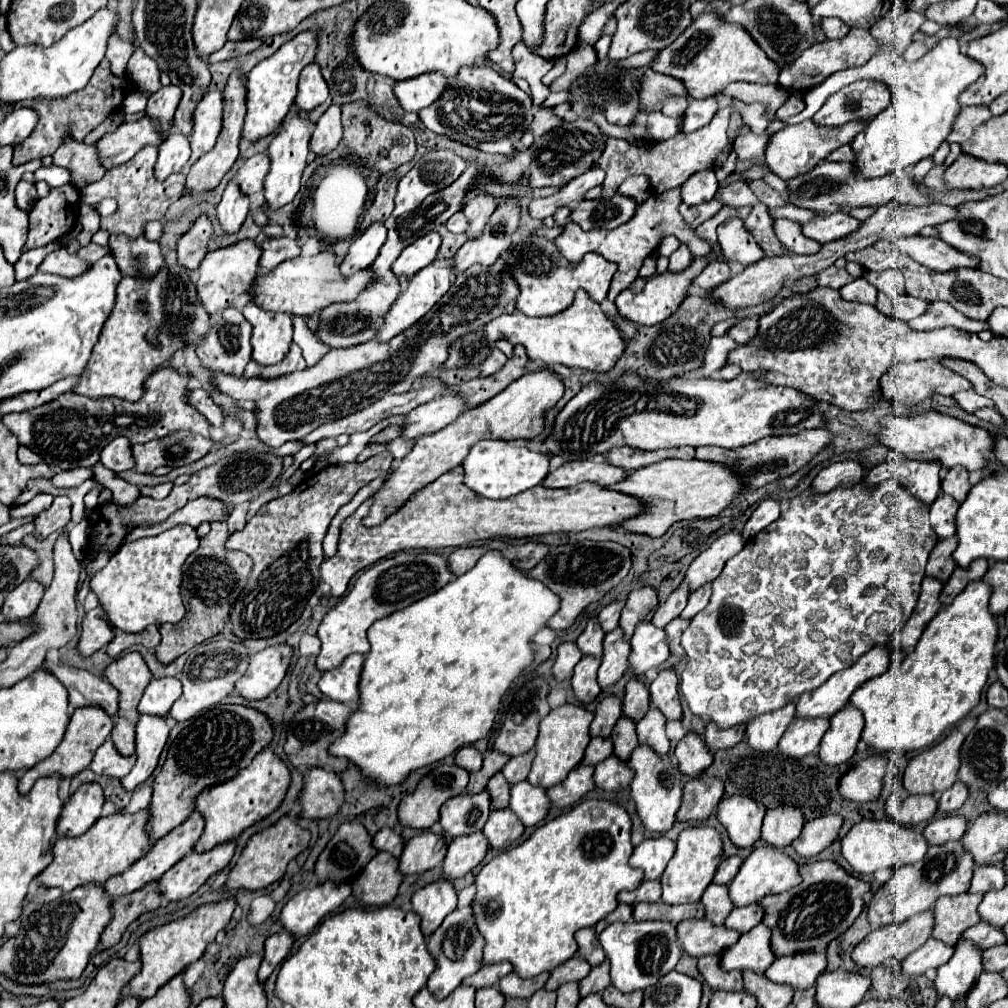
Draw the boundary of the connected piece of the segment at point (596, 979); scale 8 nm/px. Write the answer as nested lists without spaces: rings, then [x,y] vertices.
[[[607,959],[599,965],[599,967],[593,967],[591,973],[579,981],[579,991],[581,991],[581,997],[589,995],[589,993],[599,993],[603,991],[607,985],[611,983],[611,977],[609,977],[609,963]]]

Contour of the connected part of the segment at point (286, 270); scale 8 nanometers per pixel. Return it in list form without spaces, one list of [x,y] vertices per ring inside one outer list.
[[[323,251],[313,257],[295,257],[287,259],[267,275],[257,275],[255,283],[249,289],[251,299],[259,303],[265,311],[273,313],[289,313],[289,315],[313,315],[331,303],[353,301],[361,289],[365,289],[373,281],[373,273],[363,269],[349,279],[343,279],[339,273],[337,257],[329,251]]]

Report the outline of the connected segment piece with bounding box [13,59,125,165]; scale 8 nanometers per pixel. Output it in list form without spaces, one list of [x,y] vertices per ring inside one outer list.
[[[103,59],[99,63],[99,67],[95,69],[89,85],[77,93],[71,93],[63,99],[55,99],[53,103],[37,103],[35,101],[35,111],[39,115],[39,121],[33,129],[33,133],[19,145],[13,149],[13,163],[21,165],[27,163],[31,159],[41,159],[47,155],[53,155],[55,149],[59,147],[59,143],[63,143],[63,139],[71,137],[75,141],[83,141],[83,137],[93,131],[99,123],[103,123],[103,119],[111,113],[111,111],[119,111],[119,107],[123,105],[125,97],[113,97],[115,89],[117,89],[119,79],[111,73],[109,61]]]

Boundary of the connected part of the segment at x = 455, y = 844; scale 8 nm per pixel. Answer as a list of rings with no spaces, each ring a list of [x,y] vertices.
[[[479,831],[473,835],[455,837],[449,845],[447,857],[443,861],[443,871],[449,879],[467,875],[475,865],[479,865],[487,853],[487,837]]]

